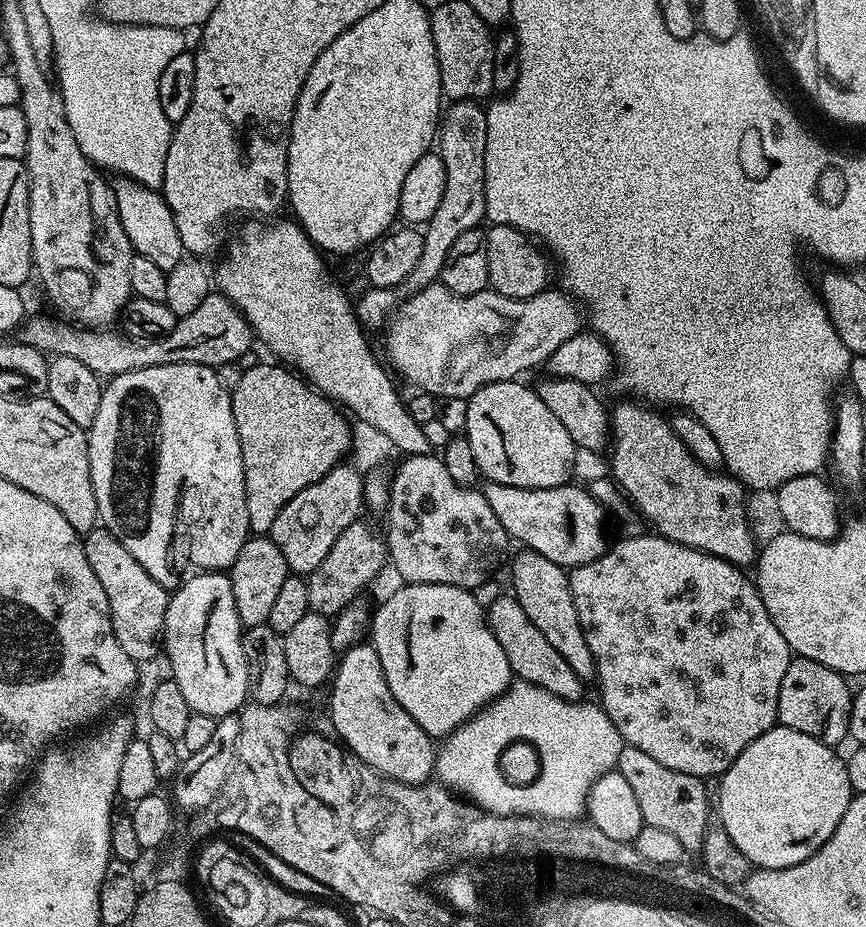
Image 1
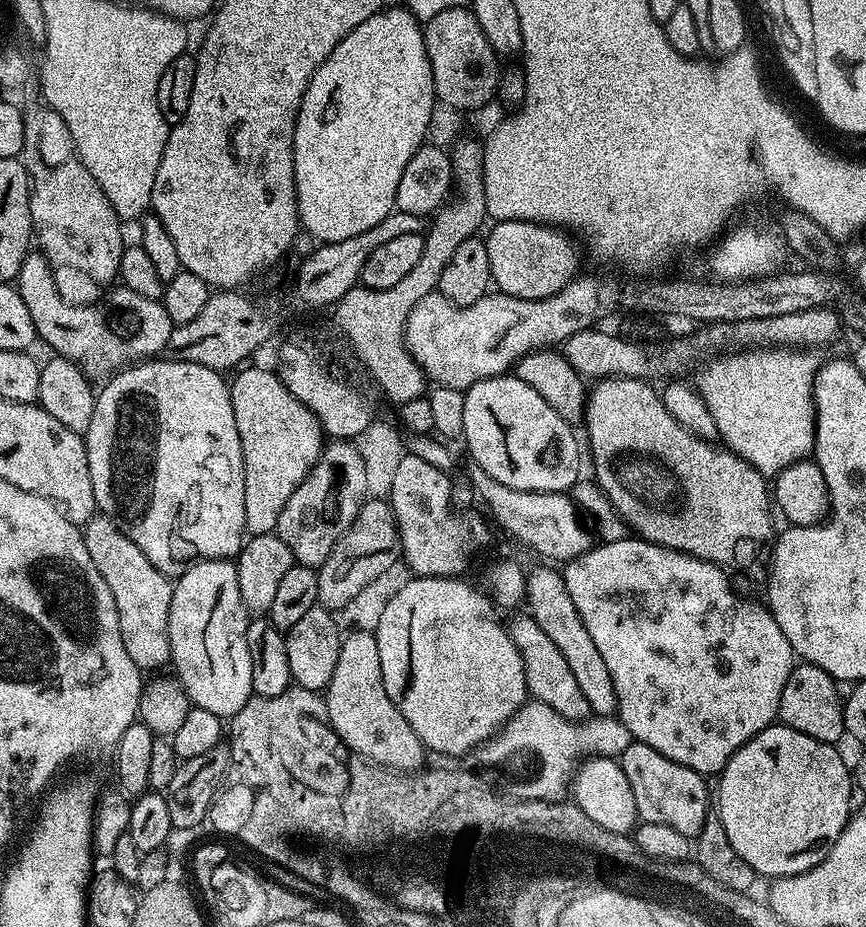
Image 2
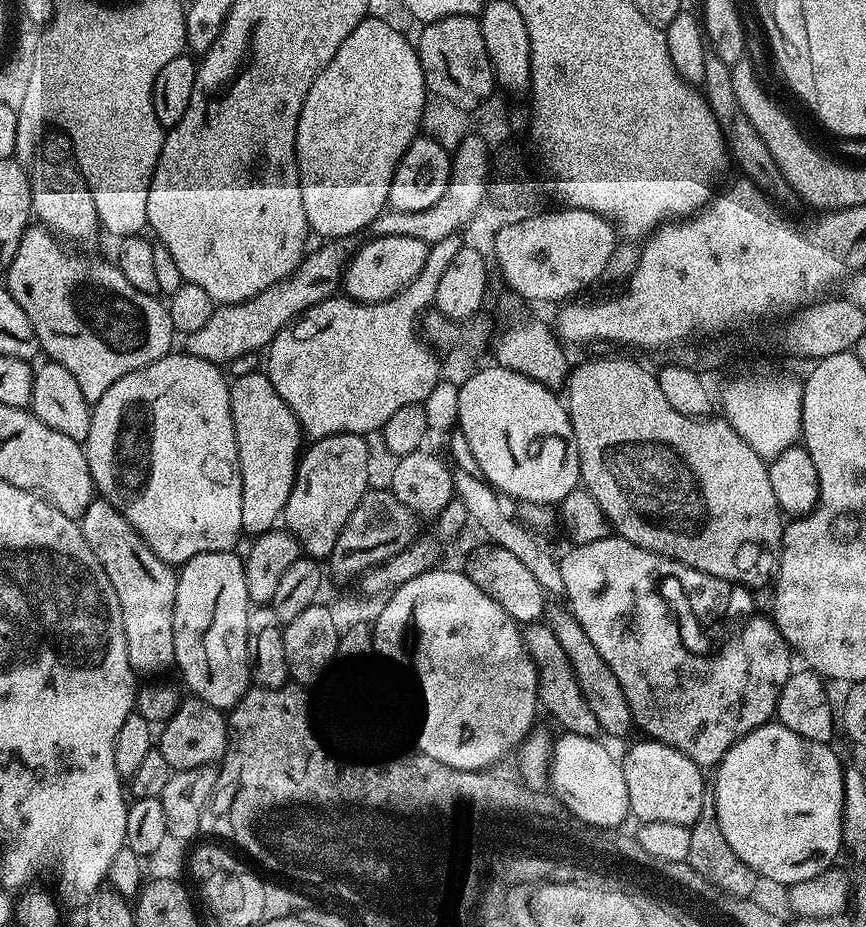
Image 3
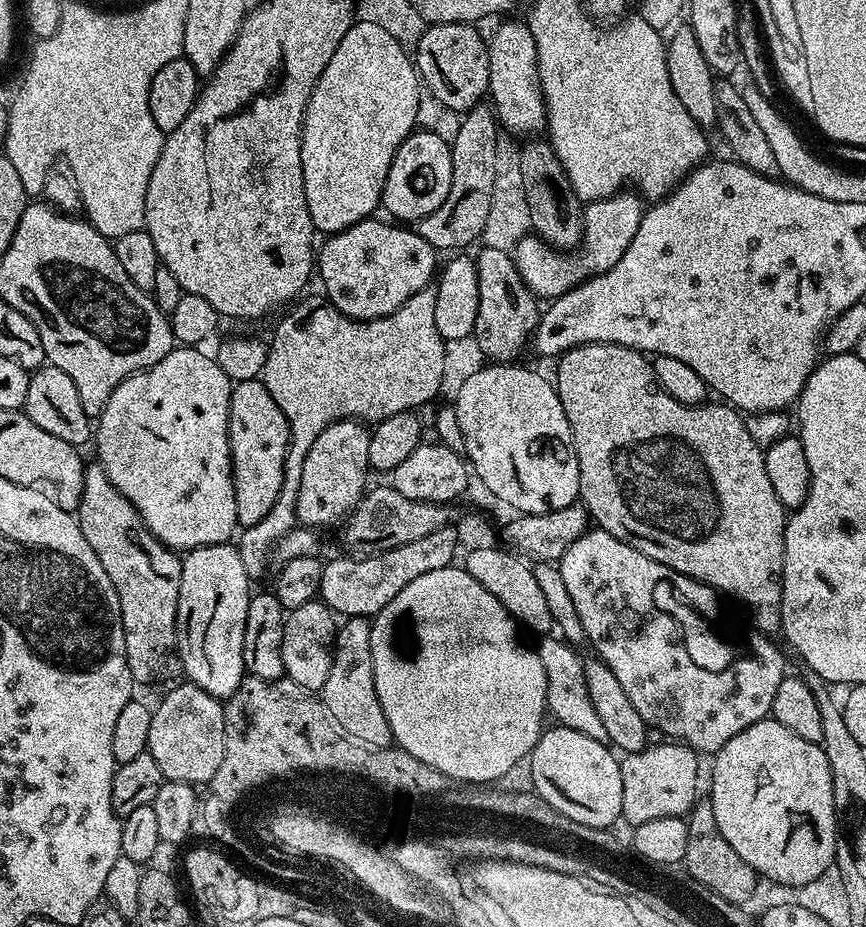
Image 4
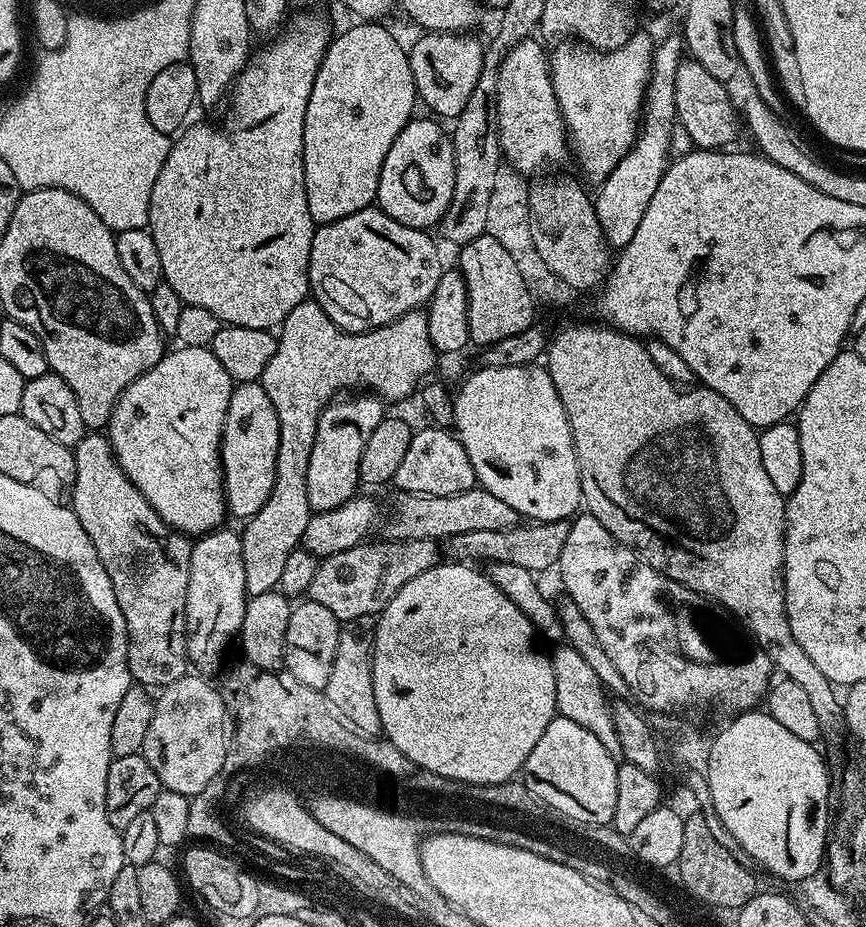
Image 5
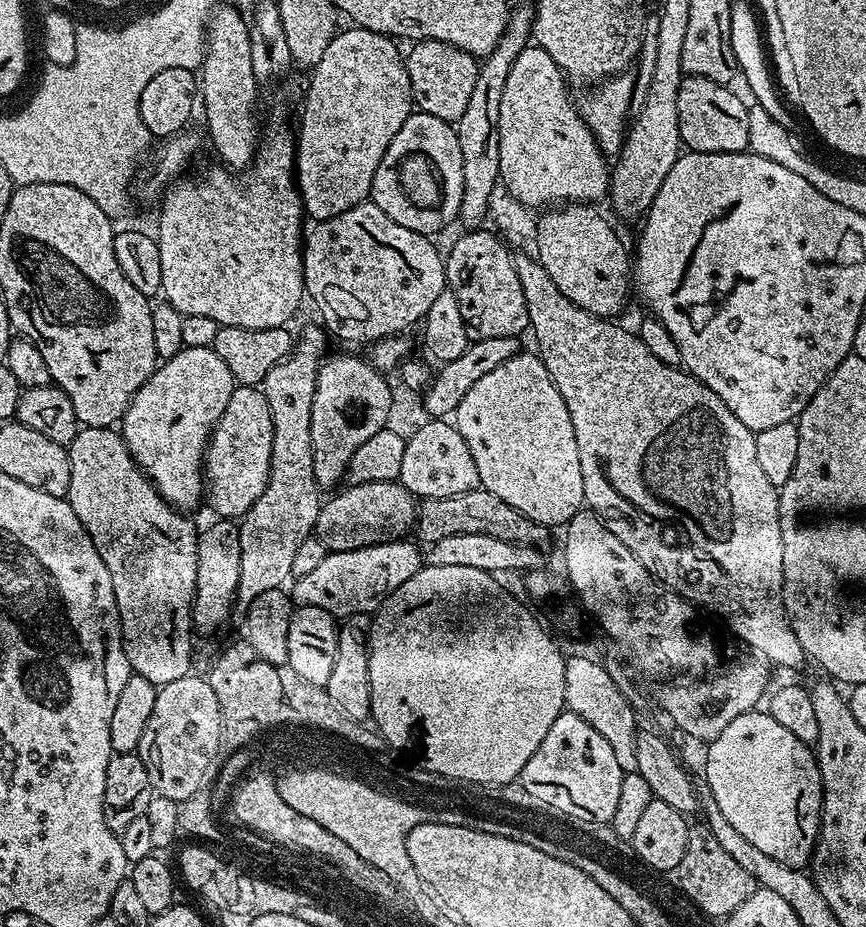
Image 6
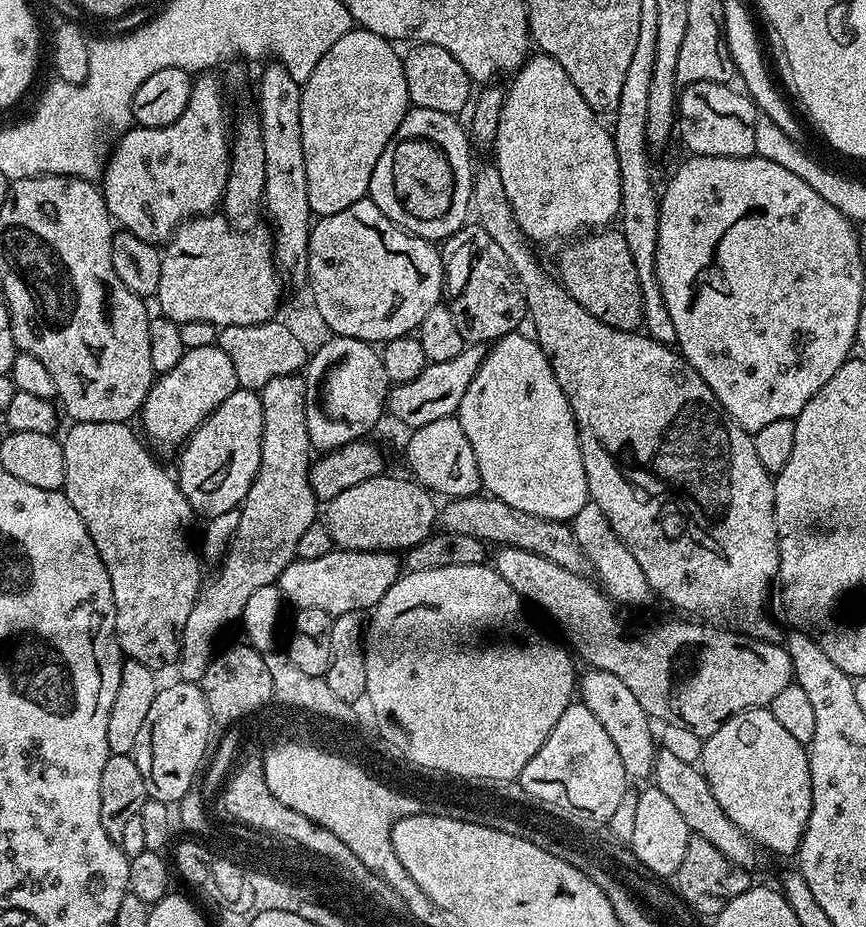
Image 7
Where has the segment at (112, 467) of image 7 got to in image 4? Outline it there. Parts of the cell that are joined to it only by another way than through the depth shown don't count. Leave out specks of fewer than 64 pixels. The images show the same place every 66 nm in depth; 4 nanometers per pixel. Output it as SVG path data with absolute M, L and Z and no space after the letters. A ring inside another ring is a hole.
M87 465L82 486L78 519L90 550L98 554L102 570L106 570L118 594L126 662L137 685L160 684L164 676L160 667L168 655L177 651L176 615L178 614L179 580L182 578L181 557L168 548L144 524L134 506L106 478L104 465Z

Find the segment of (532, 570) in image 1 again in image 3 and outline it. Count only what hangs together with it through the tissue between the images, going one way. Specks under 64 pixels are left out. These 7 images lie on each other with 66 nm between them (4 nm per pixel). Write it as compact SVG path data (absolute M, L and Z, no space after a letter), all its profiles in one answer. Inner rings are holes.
M549 607L546 612L546 622L550 630L554 630L554 638L558 638L562 650L566 650L566 658L570 658L570 666L574 666L574 678L578 678L578 686L582 690L582 698L586 698L586 706L590 706L594 718L598 718L598 726L603 735L626 735L634 728L632 711L626 702L626 694L622 694L622 686L618 686L618 678L614 678L614 670L606 666L602 654L598 654L594 642L586 638L586 630L582 630L582 626L573 618L571 612L563 607L560 608Z

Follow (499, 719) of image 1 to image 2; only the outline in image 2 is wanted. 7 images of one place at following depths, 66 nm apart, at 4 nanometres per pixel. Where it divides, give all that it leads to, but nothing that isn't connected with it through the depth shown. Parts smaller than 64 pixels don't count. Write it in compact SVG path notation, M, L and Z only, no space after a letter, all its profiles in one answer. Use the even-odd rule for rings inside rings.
M529 699L492 739L480 745L478 755L484 764L517 764L524 768L520 780L512 784L511 795L515 799L559 800L565 795L563 792L569 791L581 757L616 758L630 743L633 743L632 735L619 718L602 716L579 722L567 720L562 718L562 714L550 710L550 706Z

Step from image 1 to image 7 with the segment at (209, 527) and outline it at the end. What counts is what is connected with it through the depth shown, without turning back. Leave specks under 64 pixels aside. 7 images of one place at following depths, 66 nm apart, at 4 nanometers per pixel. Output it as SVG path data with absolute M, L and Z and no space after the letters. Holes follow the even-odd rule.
M211 344L201 348L189 348L185 351L182 362L174 366L174 370L163 373L153 383L138 413L141 424L139 427L142 432L144 427L143 435L149 441L152 439L158 447L179 449L192 435L193 430L219 404L226 402L226 398L230 398L230 394L235 392L237 387L234 366L231 365L230 358L222 354L219 346Z

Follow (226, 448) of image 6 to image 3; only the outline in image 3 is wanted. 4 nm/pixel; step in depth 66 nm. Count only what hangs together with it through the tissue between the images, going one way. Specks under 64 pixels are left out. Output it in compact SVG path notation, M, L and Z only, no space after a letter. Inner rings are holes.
M263 371L235 377L228 393L240 459L242 526L248 534L271 532L277 527L278 517L283 513L296 481L296 465L302 455L300 423Z

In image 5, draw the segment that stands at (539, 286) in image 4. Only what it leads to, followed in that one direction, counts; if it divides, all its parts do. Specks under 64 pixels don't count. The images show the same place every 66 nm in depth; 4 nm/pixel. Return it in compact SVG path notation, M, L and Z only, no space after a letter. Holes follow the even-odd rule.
M683 35L668 36L655 45L652 54L652 77L644 98L644 111L640 121L640 131L632 148L618 162L614 170L599 185L600 193L594 196L598 222L604 231L604 238L613 249L619 250L628 245L642 223L642 214L662 182L662 174L668 169L672 152L672 134L677 123L674 106L674 73L685 55Z

